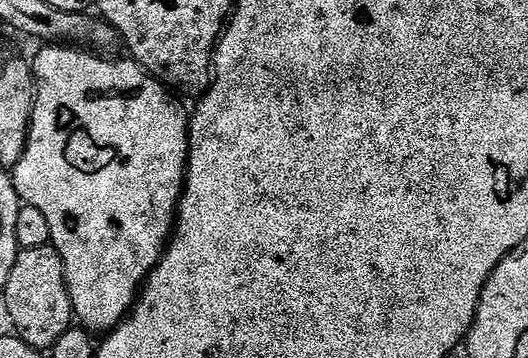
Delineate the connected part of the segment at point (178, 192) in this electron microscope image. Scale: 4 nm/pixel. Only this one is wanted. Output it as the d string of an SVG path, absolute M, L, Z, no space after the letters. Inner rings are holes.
M43 45L40 46L40 51L36 53L35 59L33 58L33 70L35 72L35 108L33 109L33 117L31 118L31 128L29 129L29 137L27 138L27 148L25 153L21 157L21 161L17 165L17 190L19 192L20 200L25 201L26 206L32 207L33 209L41 209L41 213L45 213L45 221L49 221L49 229L51 230L51 241L50 246L55 248L55 251L61 257L63 262L63 272L67 278L67 292L71 298L71 309L74 318L78 320L80 324L88 332L96 333L95 331L103 331L102 333L110 333L127 318L130 310L135 305L136 299L141 294L141 288L147 281L148 275L151 274L151 270L159 264L160 259L163 257L163 252L166 251L168 242L173 234L173 228L177 218L177 208L179 206L180 199L183 198L185 190L185 180L187 178L187 137L189 134L189 115L185 110L182 111L179 108L179 103L174 99L176 96L172 94L170 90L164 84L160 83L159 80L155 79L140 63L135 62L130 57L124 57L124 59L111 59L115 57L104 57L102 54L96 53L91 49L84 49L78 45Z

